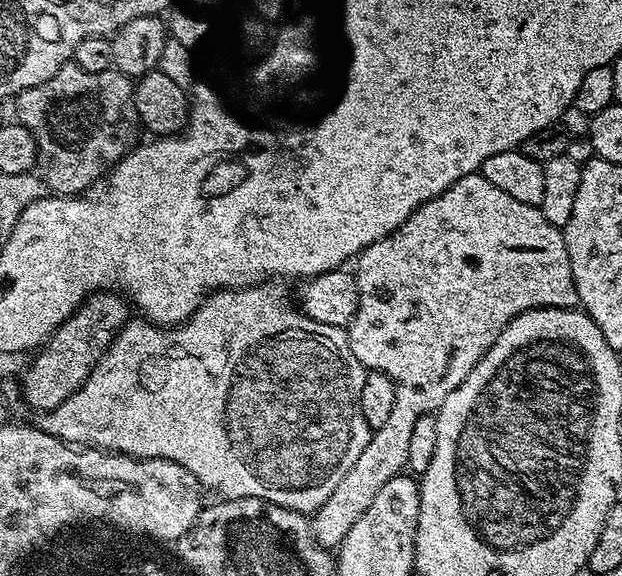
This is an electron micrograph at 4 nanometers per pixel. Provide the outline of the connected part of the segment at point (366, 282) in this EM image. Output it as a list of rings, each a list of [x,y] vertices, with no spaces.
[[[480,172],[462,176],[462,180],[458,180],[450,188],[446,188],[446,192],[434,196],[434,200],[424,202],[417,210],[413,210],[408,219],[394,232],[390,232],[382,240],[366,247],[355,259],[354,273],[358,284],[358,312],[352,323],[346,327],[348,350],[360,361],[360,365],[364,367],[365,371],[382,372],[396,385],[394,412],[390,412],[390,420],[386,420],[386,424],[382,424],[382,428],[378,428],[369,437],[366,448],[362,448],[362,456],[358,456],[358,460],[354,460],[354,468],[350,468],[350,472],[346,472],[346,476],[342,476],[342,480],[338,480],[334,492],[330,492],[330,496],[326,496],[324,503],[311,515],[312,538],[325,548],[339,547],[346,532],[350,532],[350,528],[354,528],[354,524],[358,524],[362,512],[366,512],[366,508],[370,508],[370,504],[374,504],[374,496],[378,496],[378,492],[382,492],[382,484],[397,477],[407,467],[410,435],[414,432],[414,424],[424,414],[435,415],[446,400],[446,396],[450,396],[450,392],[454,392],[454,388],[458,388],[458,384],[462,384],[462,380],[466,380],[466,376],[470,376],[474,364],[478,364],[478,360],[482,360],[482,356],[492,347],[494,340],[498,340],[501,332],[519,314],[525,314],[527,310],[570,310],[580,306],[578,292],[574,288],[570,260],[567,252],[562,248],[561,227],[550,224],[550,220],[546,220],[546,216],[542,216],[539,206],[522,204],[518,200],[514,200],[514,196],[502,192],[502,188],[494,188],[494,184],[490,184],[490,180],[486,180],[483,173]]]

